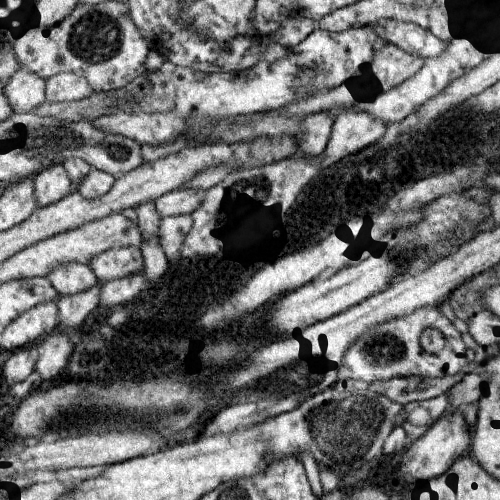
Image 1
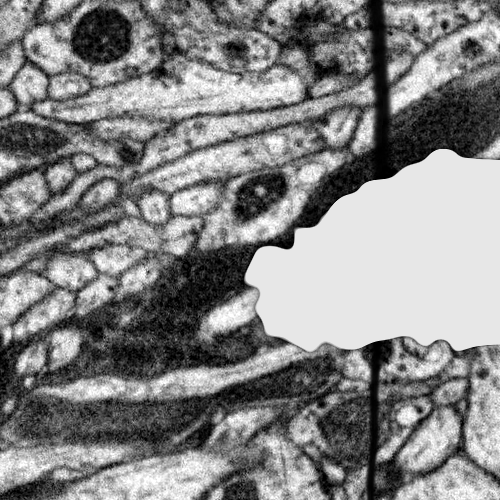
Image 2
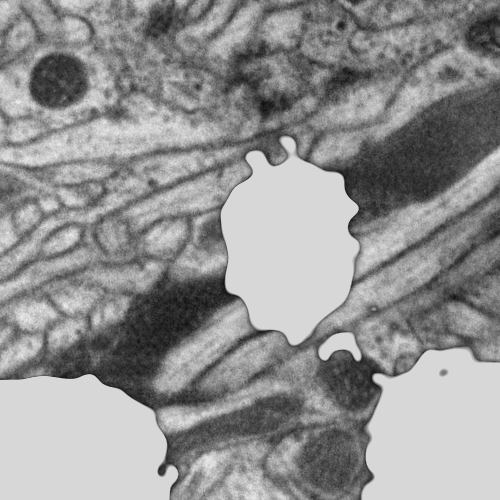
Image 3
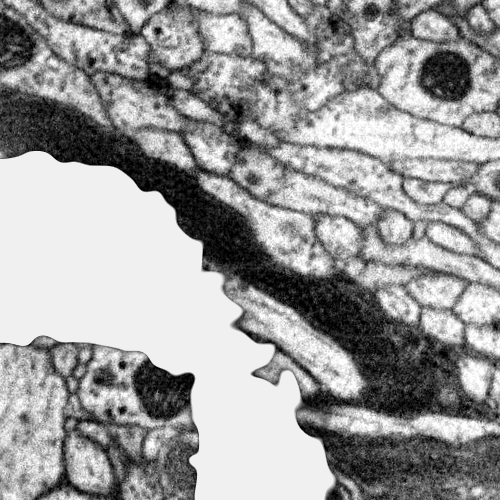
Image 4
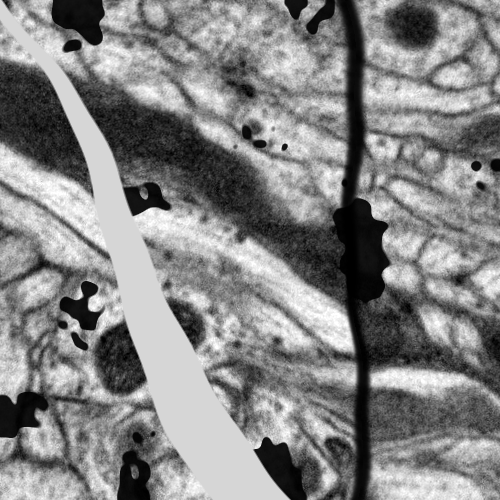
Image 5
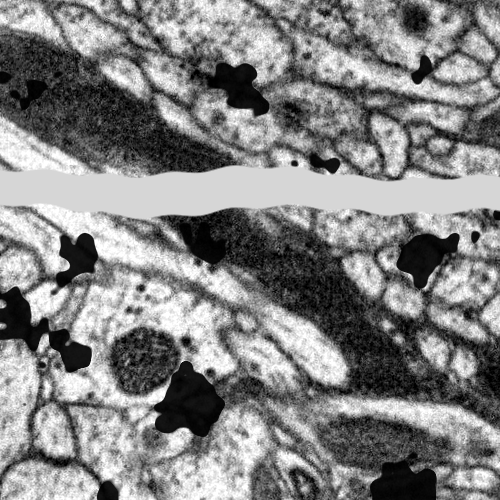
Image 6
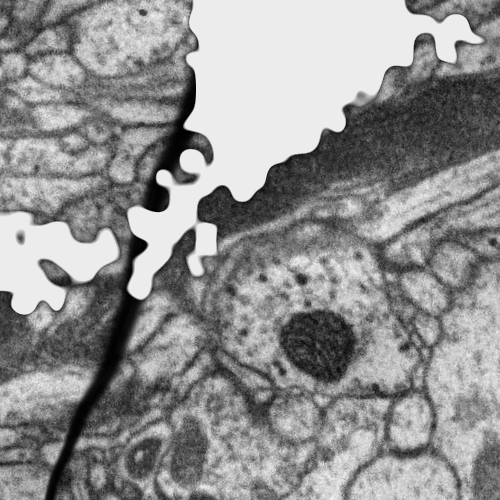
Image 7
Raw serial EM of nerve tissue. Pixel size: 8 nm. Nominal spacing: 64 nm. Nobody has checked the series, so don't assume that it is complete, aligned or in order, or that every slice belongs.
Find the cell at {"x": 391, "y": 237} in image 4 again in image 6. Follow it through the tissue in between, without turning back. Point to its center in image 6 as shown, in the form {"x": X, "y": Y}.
{"x": 366, "y": 154}

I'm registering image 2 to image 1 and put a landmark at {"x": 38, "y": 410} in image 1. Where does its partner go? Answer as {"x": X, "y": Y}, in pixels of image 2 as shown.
{"x": 44, "y": 410}

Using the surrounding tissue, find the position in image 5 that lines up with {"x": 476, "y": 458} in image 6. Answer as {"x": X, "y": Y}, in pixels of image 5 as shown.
{"x": 481, "y": 428}

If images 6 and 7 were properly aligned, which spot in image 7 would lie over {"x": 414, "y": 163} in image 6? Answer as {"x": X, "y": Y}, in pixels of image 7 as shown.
{"x": 101, "y": 168}

